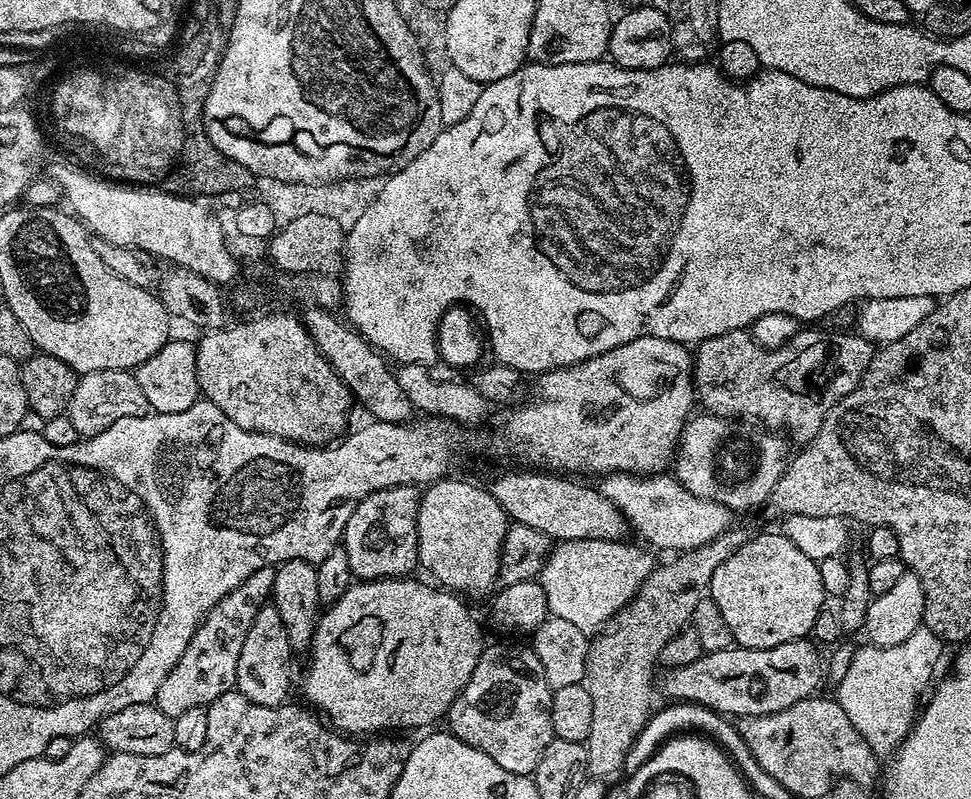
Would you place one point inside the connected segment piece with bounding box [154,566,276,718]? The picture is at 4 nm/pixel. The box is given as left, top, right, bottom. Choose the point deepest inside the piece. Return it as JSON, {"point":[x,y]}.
{"point":[207,669]}

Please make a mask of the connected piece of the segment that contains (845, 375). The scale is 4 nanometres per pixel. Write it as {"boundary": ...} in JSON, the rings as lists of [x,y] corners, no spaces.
{"boundary":[[[808,326],[805,328],[808,328],[805,330],[805,332],[794,333],[793,336],[790,337],[789,340],[785,342],[785,344],[780,344],[777,346],[777,348],[763,348],[763,346],[760,345],[758,341],[751,340],[751,338],[747,336],[749,333],[744,330],[741,330],[739,332],[727,332],[726,334],[718,334],[714,338],[706,338],[705,340],[700,341],[699,344],[695,345],[695,348],[694,348],[694,388],[695,388],[695,391],[698,393],[699,403],[700,403],[700,400],[702,403],[704,403],[703,411],[713,416],[726,416],[729,418],[743,418],[745,421],[748,421],[748,422],[759,422],[761,425],[763,425],[763,427],[769,430],[779,430],[781,433],[789,432],[789,434],[792,435],[793,438],[797,440],[798,442],[797,445],[800,445],[800,446],[806,445],[809,442],[811,442],[814,439],[814,437],[820,433],[820,427],[822,426],[822,422],[824,421],[824,419],[827,418],[828,411],[830,411],[830,409],[832,409],[833,406],[835,406],[836,403],[839,402],[839,400],[841,400],[842,398],[846,398],[846,394],[850,394],[850,390],[854,390],[858,386],[858,382],[861,380],[861,378],[864,377],[864,373],[868,371],[868,367],[870,366],[870,362],[872,361],[872,358],[874,355],[874,346],[866,338],[862,338],[858,334],[853,334],[851,331],[849,331],[850,333],[848,332],[819,332],[819,330],[816,329],[819,327],[816,327],[816,326]]]}

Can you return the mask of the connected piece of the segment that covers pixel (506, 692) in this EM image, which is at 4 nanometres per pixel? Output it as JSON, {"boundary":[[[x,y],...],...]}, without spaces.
{"boundary":[[[489,643],[484,651],[480,653],[478,666],[474,666],[474,674],[470,678],[470,682],[466,682],[466,686],[460,691],[458,698],[448,707],[446,724],[449,724],[447,727],[450,729],[451,735],[457,736],[474,750],[486,754],[486,758],[494,758],[494,762],[498,762],[498,766],[502,766],[502,770],[510,770],[519,776],[531,776],[538,766],[538,758],[542,758],[542,750],[546,750],[546,746],[554,739],[551,724],[552,693],[553,689],[548,687],[546,678],[542,674],[542,662],[538,662],[538,658],[533,654],[531,647],[515,648],[512,644]]]}

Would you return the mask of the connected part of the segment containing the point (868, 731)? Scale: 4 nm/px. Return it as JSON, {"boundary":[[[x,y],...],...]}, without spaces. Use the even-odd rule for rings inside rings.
{"boundary":[[[921,626],[897,645],[880,647],[864,642],[861,648],[853,651],[846,678],[835,685],[834,699],[841,704],[858,734],[878,757],[887,757],[912,728],[918,715],[918,705],[925,695],[924,687],[933,683],[932,671],[940,660],[940,647],[940,637]]]}

